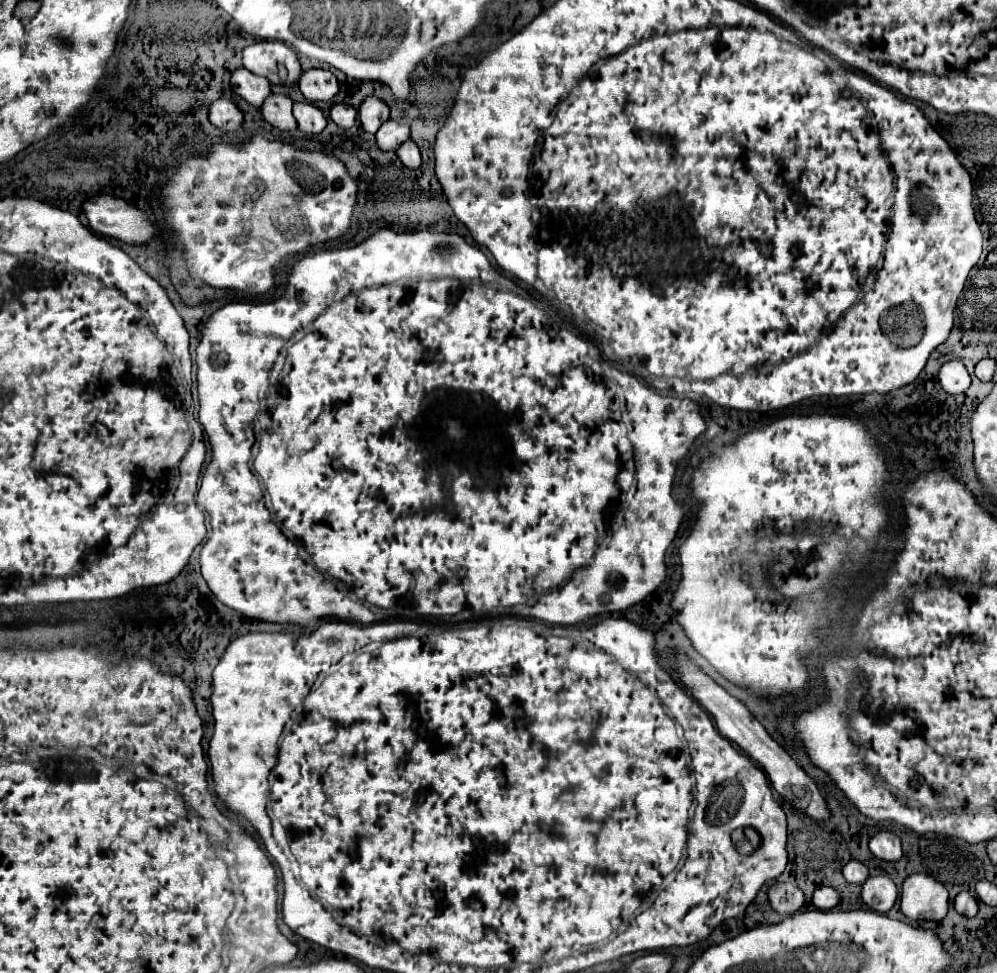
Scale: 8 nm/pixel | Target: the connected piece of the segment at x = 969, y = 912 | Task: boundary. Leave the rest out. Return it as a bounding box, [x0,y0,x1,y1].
[955,892,979,918]

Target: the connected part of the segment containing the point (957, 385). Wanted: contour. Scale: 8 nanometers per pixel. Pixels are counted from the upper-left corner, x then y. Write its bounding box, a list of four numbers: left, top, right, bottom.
[939,360,971,394]

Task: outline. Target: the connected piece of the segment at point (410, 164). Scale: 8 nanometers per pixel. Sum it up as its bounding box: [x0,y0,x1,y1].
[397,140,421,170]

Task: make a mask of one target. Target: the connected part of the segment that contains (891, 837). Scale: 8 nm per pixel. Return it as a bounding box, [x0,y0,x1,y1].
[869,832,903,862]

